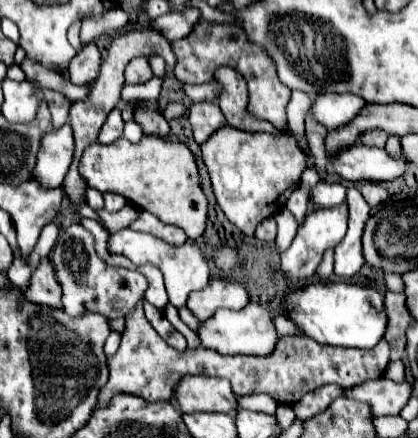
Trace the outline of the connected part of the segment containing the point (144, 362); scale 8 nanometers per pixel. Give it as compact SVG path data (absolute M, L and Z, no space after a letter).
M140 300L136 304L136 310L126 316L122 344L118 352L108 360L110 380L100 390L98 406L106 406L116 392L130 392L142 396L148 402L172 402L178 382L182 380L182 376L188 374L226 378L238 396L270 394L280 404L296 404L298 400L302 400L304 394L328 384L336 384L342 390L348 390L368 380L376 380L384 376L384 370L390 362L390 346L384 338L370 350L358 350L320 346L316 340L304 334L278 338L274 352L268 356L220 356L204 348L178 352L170 348L146 320L142 304L144 300Z

